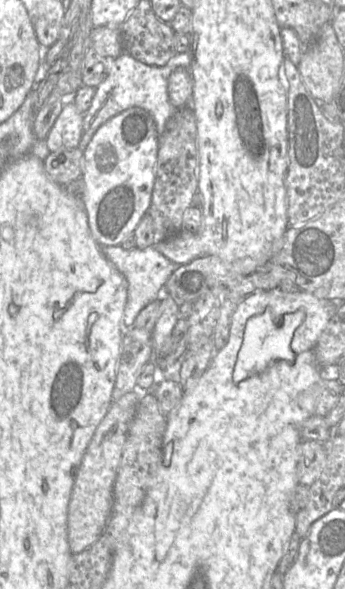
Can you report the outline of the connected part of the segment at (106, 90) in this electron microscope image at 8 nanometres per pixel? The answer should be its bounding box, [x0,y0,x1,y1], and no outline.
[78,52,189,150]

